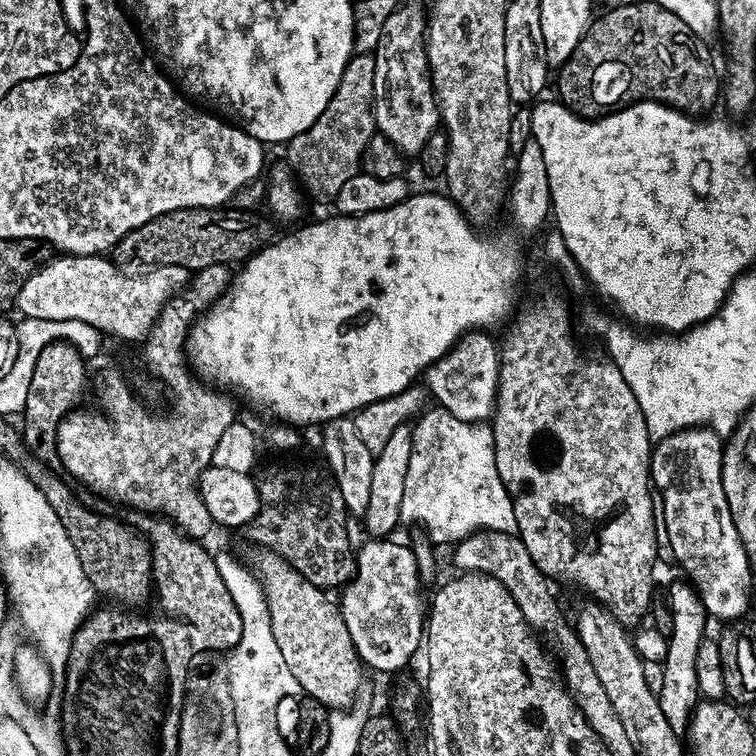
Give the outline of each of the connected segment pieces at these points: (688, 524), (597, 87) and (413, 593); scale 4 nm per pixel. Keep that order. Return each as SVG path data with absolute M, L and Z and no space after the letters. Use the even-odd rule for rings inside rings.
M689 428L655 445L650 461L650 479L659 499L660 496L664 499L662 524L668 527L668 544L672 547L672 556L684 567L685 574L689 576L685 577L700 596L705 613L709 617L728 620L724 622L736 622L749 615L748 599L752 596L754 573L748 568L746 550L738 538L738 530L734 526L734 518L722 488L723 457L724 444L711 428Z
M655 2L620 4L617 8L610 9L605 16L597 15L588 27L588 33L584 35L582 42L578 42L572 57L559 67L560 77L557 80L555 77L554 80L554 88L556 84L557 90L560 91L559 99L573 112L584 113L592 118L619 110L629 104L637 104L640 100L653 100L662 104L660 96L678 98L680 102L694 102L696 98L690 100L690 96L680 96L678 88L674 88L676 92L672 92L672 88L664 84L664 80L668 80L666 74L662 74L662 68L664 72L668 72L668 68L672 66L672 52L680 46L680 42L684 42L680 40L684 36L658 36L658 34L686 34L686 30L680 30L680 26L682 18L678 18L678 14L658 6Z
M388 542L377 543L377 548L368 544L361 552L359 549L356 574L343 589L344 597L339 597L338 603L361 661L371 671L373 668L376 672L396 672L407 666L408 659L419 648L421 651L426 636L426 612L420 609L413 549L404 544L384 543Z

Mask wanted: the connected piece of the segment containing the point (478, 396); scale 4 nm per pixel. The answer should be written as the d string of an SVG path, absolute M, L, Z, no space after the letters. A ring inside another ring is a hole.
M466 334L457 346L440 360L437 360L426 373L426 387L431 399L436 400L441 409L462 422L479 424L493 419L496 401L500 395L500 354L501 349L488 334Z

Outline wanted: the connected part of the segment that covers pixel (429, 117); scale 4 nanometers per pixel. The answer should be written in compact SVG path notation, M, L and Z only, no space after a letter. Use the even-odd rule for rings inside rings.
M399 5L382 28L374 57L375 131L385 136L397 152L418 154L442 120L436 91L432 89L432 74L428 71L425 5Z

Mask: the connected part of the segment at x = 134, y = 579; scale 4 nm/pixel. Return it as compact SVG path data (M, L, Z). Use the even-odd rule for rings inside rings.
M35 458L29 459L26 471L30 479L46 494L46 502L54 506L54 514L62 522L66 534L78 550L86 578L90 578L92 588L101 597L109 596L117 600L117 605L144 604L154 592L152 577L152 545L145 533L135 532L128 524L115 520L112 516L103 516L100 512L91 512L78 497L72 493L73 485L67 479L60 480L61 473Z

